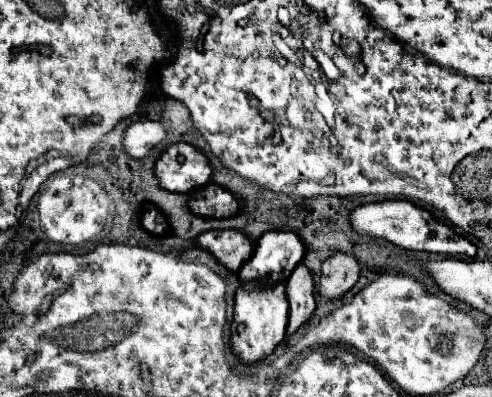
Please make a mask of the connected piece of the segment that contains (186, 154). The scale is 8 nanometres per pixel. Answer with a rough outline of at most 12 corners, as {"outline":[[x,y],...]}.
{"outline":[[188,143],[164,149],[158,185],[188,193],[210,181],[208,159]]}

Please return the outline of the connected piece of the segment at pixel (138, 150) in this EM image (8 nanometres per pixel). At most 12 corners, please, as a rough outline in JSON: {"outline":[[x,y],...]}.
{"outline":[[160,121],[124,129],[124,151],[142,159],[166,131]]}

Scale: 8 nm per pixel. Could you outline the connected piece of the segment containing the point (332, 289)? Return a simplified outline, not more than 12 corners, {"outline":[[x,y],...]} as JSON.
{"outline":[[352,255],[322,263],[320,297],[338,299],[358,281]]}

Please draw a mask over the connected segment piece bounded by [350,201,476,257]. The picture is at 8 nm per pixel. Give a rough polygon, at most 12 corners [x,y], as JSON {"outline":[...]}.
{"outline":[[410,201],[360,205],[350,227],[396,247],[476,257],[476,247]]}

